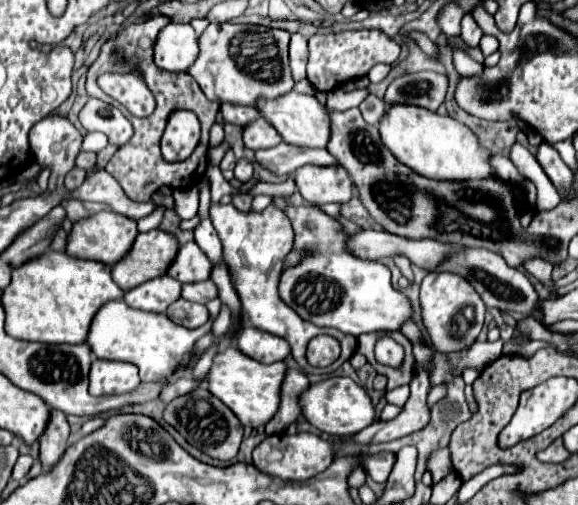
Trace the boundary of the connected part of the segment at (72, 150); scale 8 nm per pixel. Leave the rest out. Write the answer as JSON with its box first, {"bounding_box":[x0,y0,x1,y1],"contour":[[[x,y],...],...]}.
{"bounding_box":[29,114,83,178],"contour":[[[49,114],[41,122],[37,122],[37,126],[29,134],[29,140],[33,158],[49,170],[53,170],[53,164],[59,164],[61,178],[65,178],[65,174],[75,168],[75,158],[81,150],[83,136],[67,116]]]}

